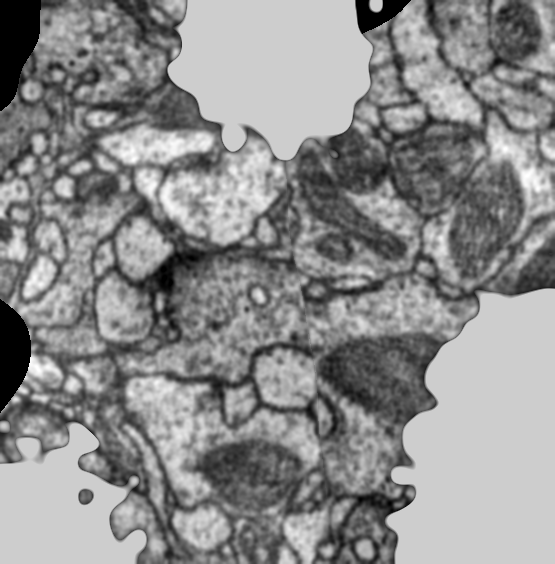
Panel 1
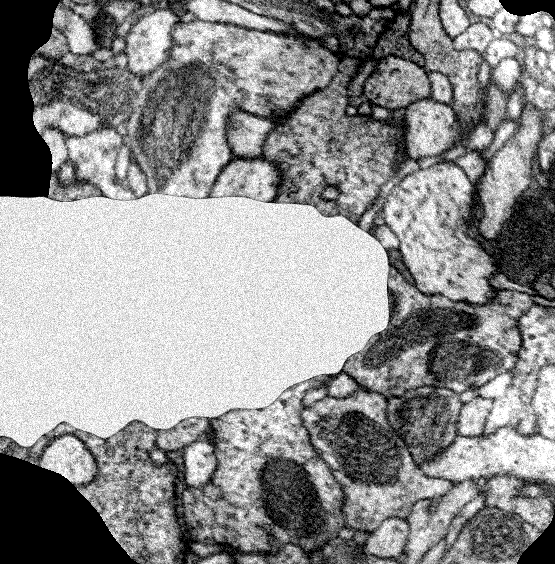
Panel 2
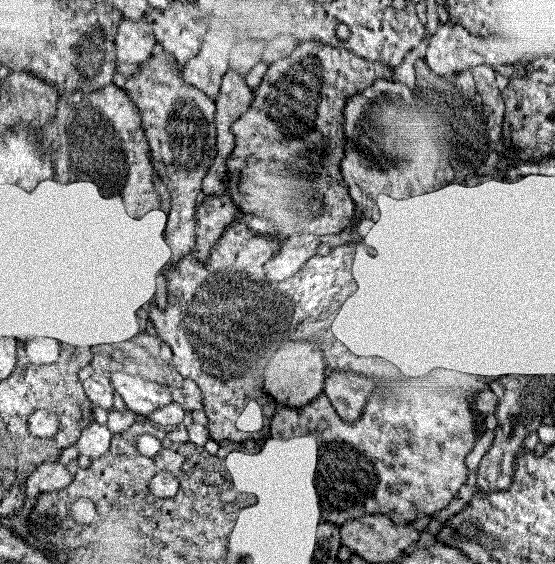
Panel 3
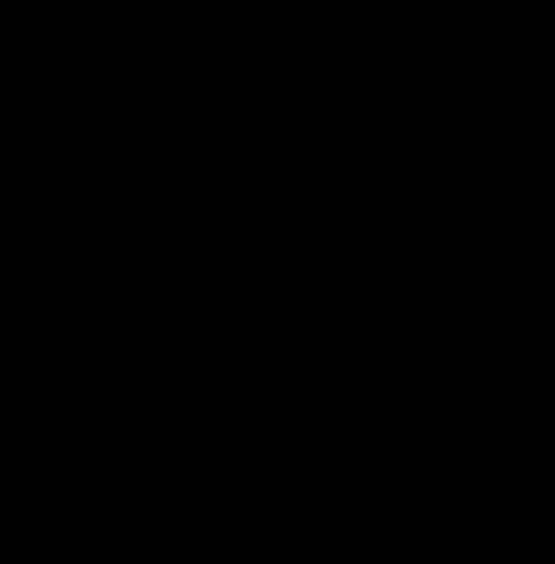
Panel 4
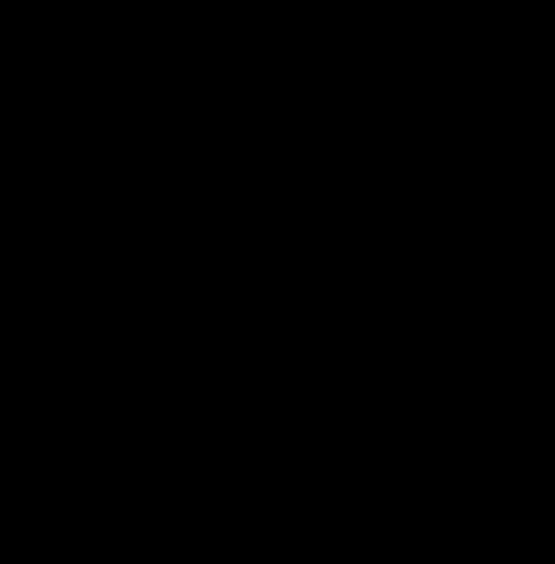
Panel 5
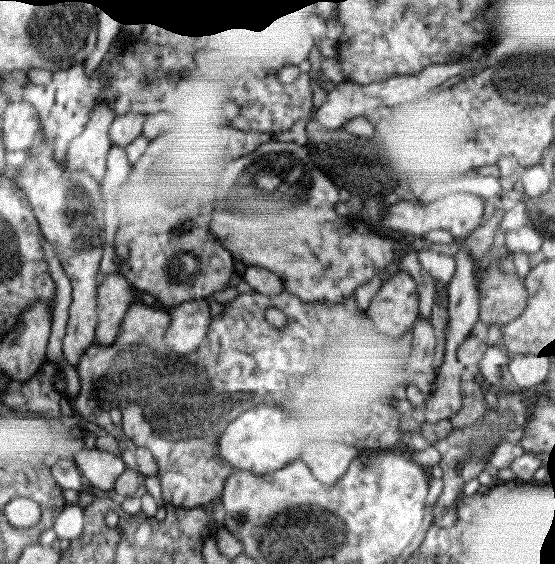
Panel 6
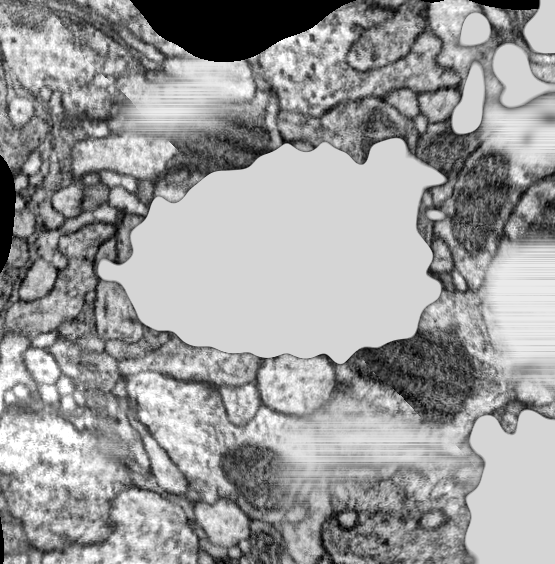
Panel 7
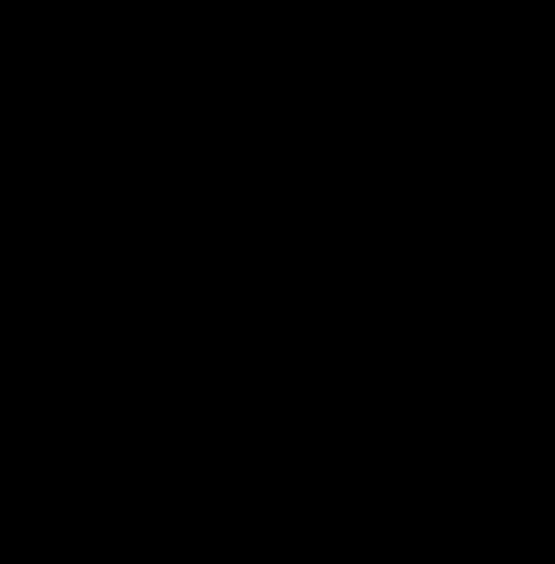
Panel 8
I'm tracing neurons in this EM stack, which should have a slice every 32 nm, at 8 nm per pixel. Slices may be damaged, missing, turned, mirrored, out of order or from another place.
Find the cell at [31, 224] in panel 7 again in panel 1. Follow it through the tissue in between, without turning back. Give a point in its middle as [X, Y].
[23, 214]

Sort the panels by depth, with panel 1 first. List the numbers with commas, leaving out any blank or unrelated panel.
1, 2, 7, 3, 6

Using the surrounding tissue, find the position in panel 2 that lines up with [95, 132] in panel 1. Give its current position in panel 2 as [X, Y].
[541, 130]

